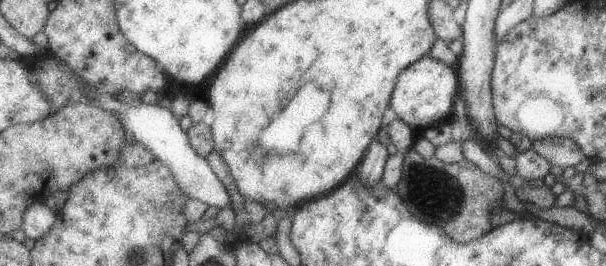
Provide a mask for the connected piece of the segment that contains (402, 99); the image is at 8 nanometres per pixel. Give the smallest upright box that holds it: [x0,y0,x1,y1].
[391,56,459,128]

